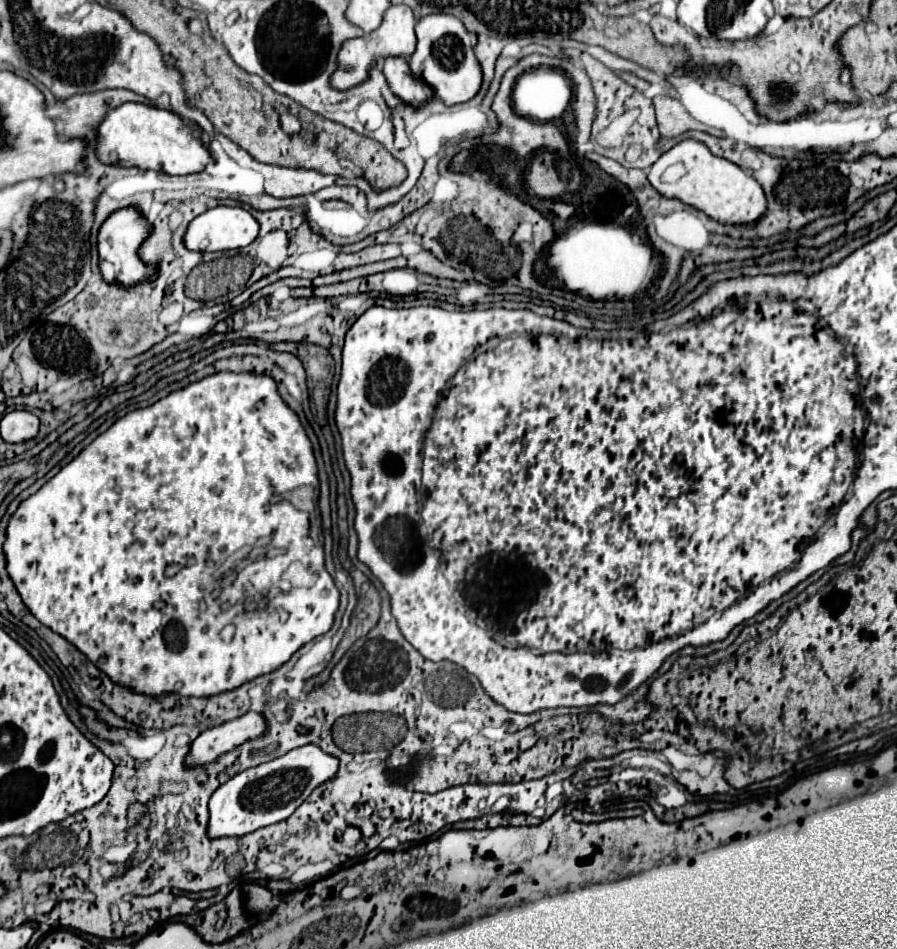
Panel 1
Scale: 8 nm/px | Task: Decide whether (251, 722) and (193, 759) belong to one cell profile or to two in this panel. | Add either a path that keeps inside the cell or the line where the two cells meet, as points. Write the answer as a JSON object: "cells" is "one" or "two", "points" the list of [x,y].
{"cells":"one","points":[[209,737]]}

